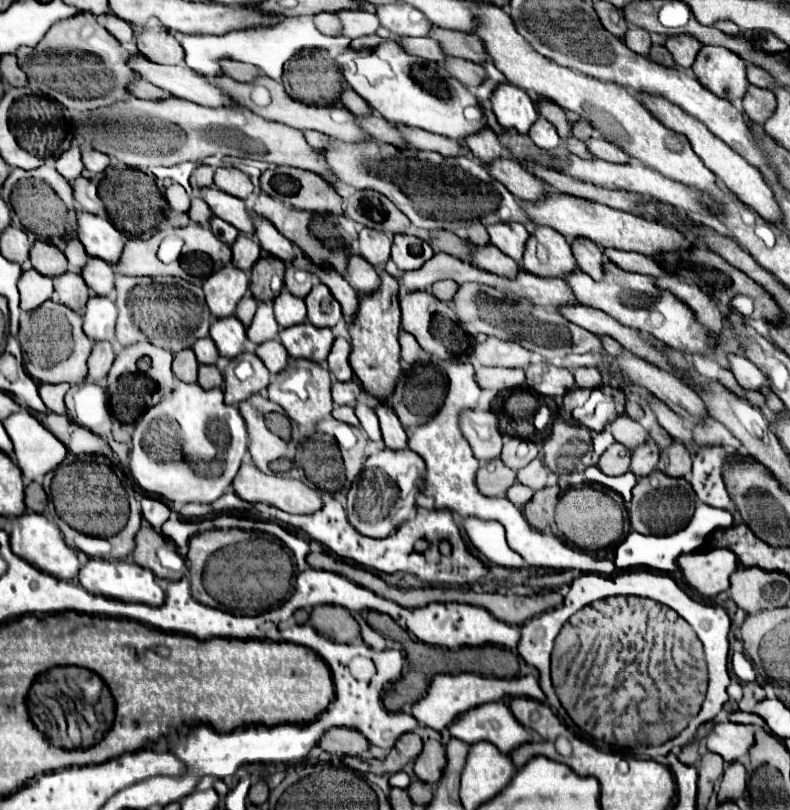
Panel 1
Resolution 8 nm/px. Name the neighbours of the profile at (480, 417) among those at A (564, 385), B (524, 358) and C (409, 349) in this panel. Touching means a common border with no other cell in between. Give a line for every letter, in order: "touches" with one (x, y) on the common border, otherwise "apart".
A: apart
B: apart
C: apart

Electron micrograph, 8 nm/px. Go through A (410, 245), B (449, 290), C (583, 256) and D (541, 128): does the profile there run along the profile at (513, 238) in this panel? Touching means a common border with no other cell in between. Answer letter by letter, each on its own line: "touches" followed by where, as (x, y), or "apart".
A: apart
B: apart
C: apart
D: apart

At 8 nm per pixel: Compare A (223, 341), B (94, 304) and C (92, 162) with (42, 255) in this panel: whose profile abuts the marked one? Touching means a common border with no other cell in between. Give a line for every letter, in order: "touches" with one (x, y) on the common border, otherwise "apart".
A: apart
B: apart
C: apart

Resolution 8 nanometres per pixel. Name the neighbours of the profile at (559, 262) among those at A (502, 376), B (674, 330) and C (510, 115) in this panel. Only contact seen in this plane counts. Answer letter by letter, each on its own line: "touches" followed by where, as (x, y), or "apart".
A: apart
B: touches (569, 271)
C: apart

